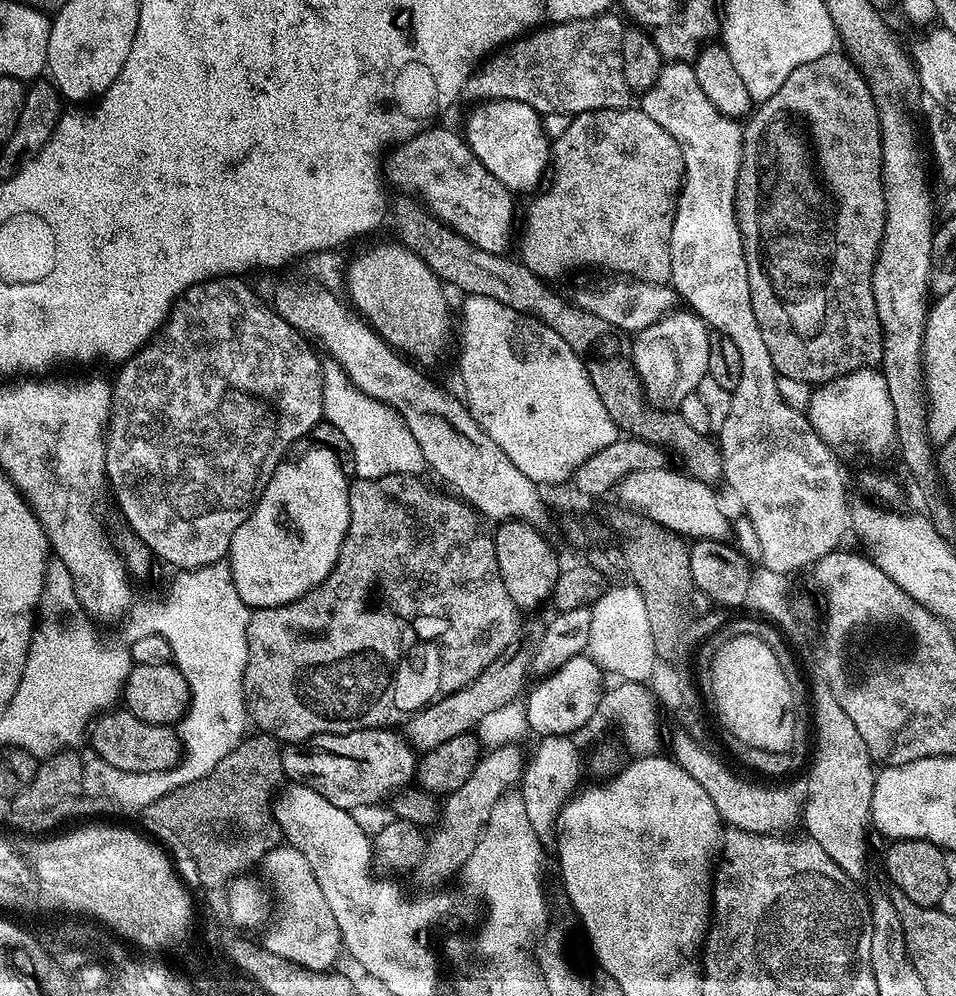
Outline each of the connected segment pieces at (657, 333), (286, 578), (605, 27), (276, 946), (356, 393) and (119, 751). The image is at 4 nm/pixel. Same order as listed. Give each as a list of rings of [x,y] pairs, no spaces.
[[[691,310],[683,311],[669,311],[646,330],[635,333],[632,341],[634,366],[640,375],[644,392],[648,395],[649,401],[661,410],[675,409],[688,394],[699,389],[702,378],[708,374],[708,363],[710,362],[710,342],[708,337],[710,329],[695,312]]]
[[[312,446],[309,449],[297,460],[288,458],[276,467],[259,502],[252,507],[246,522],[242,522],[242,526],[238,526],[232,535],[226,563],[232,569],[238,598],[242,598],[249,609],[273,608],[294,602],[322,583],[338,562],[338,554],[342,550],[350,522],[350,480],[329,448]]]
[[[612,15],[550,24],[529,31],[487,57],[464,83],[463,95],[477,96],[475,99],[480,102],[522,102],[541,114],[575,114],[629,107],[634,93],[622,70],[622,34],[626,24]]]
[[[281,846],[272,849],[272,853],[266,858],[267,864],[269,870],[284,883],[284,892],[288,895],[288,908],[292,911],[292,924],[282,925],[280,932],[266,942],[268,951],[311,972],[324,974],[335,969],[336,959],[342,956],[338,922],[334,922],[330,902],[326,902],[326,894],[322,894],[322,886],[318,886],[318,878],[314,878],[310,862],[306,862],[306,858],[302,858],[302,854],[296,848]]]
[[[335,362],[324,364],[324,420],[338,426],[354,450],[355,475],[361,480],[382,478],[386,474],[420,476],[422,450],[410,434],[410,426],[390,406],[362,394]]]
[[[104,710],[92,720],[90,738],[95,759],[105,760],[123,772],[157,772],[173,768],[182,755],[182,745],[175,727],[142,722],[127,710]]]

